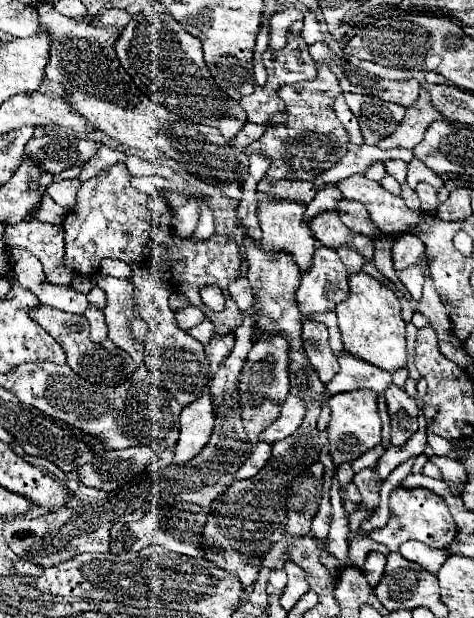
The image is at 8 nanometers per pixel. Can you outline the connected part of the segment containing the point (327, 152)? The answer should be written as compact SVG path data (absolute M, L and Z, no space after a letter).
M318 64L316 80L286 84L278 90L280 98L288 106L288 122L266 128L266 132L248 146L248 154L262 152L272 160L266 172L268 180L288 178L314 182L314 176L320 176L326 168L332 168L338 160L342 160L342 156L346 156L350 136L334 112L334 98L340 92L338 78L326 64Z

